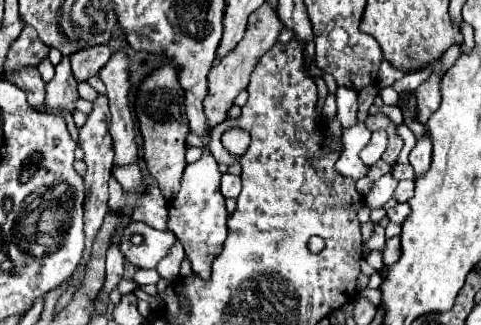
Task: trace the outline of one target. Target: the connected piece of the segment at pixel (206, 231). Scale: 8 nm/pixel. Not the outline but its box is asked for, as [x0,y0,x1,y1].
[167,149,227,279]

